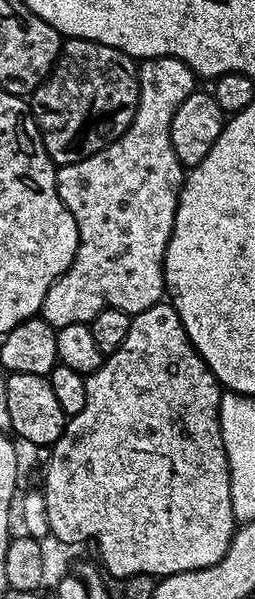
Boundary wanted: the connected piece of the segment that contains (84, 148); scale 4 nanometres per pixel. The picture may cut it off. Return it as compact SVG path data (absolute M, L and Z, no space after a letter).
M69 38L62 43L61 52L53 71L31 97L33 121L41 131L41 141L52 158L54 165L74 164L99 150L103 150L111 142L115 142L131 126L135 118L135 110L139 102L139 64L123 50L107 46L98 40Z

